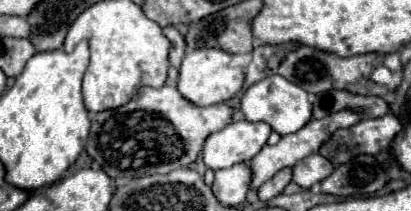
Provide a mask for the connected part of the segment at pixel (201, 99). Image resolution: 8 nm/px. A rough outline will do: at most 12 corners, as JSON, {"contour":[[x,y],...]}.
{"contour":[[222,49],[190,51],[178,91],[198,107],[232,99],[244,69]]}

